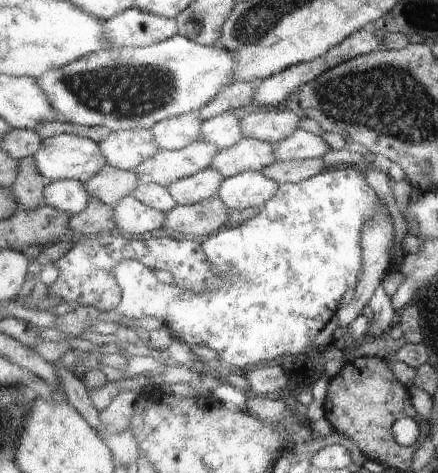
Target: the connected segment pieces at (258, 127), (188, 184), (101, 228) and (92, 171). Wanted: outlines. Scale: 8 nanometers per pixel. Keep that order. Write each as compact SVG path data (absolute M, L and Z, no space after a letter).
M265 108L241 118L245 136L270 143L290 138L300 128L301 113L296 108Z
M210 167L194 176L176 180L169 189L173 192L178 205L195 205L218 196L224 182L226 182L224 174Z
M91 198L90 206L84 212L73 215L71 229L88 237L108 233L116 225L115 216L114 207L97 198Z
M66 133L56 135L54 138L46 138L42 148L34 156L36 162L38 162L40 172L53 182L58 180L78 180L78 182L85 184L108 166L108 160L104 156L100 143L92 140L92 138L81 137L76 134Z

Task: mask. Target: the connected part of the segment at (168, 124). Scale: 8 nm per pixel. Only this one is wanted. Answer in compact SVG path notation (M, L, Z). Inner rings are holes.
M198 112L186 113L158 122L152 132L161 149L183 149L202 138L204 121Z

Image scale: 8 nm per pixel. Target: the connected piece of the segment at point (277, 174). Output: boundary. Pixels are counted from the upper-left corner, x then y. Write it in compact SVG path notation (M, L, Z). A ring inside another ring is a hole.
M312 158L306 160L278 160L274 164L268 165L266 169L259 171L281 185L308 180L308 178L326 172L330 168L325 164L324 158Z

